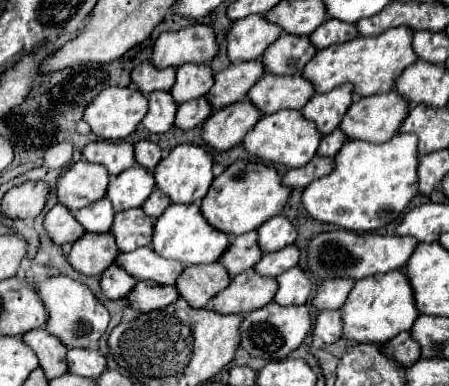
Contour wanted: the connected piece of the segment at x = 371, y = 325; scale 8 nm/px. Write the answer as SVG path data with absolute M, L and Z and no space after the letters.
M403 269L359 279L343 303L343 337L357 343L387 343L401 331L409 331L421 315L415 305L415 293Z

